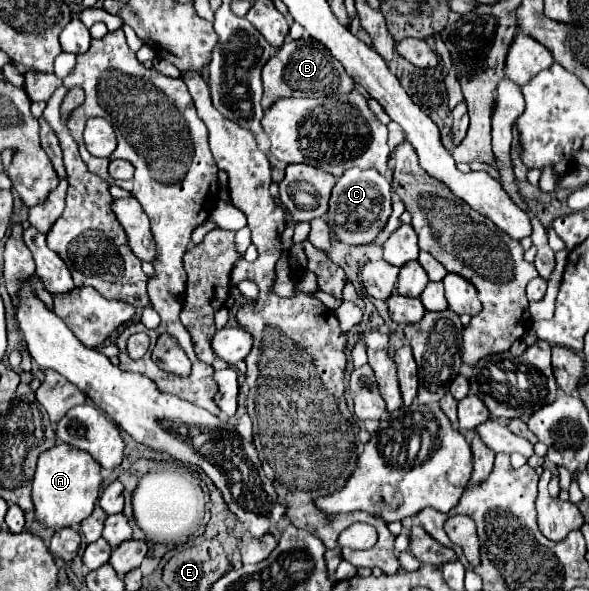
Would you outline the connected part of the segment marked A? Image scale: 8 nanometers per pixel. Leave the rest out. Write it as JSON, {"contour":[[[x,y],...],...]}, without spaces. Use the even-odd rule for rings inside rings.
{"contour":[[[57,444],[39,456],[37,472],[33,478],[35,516],[43,526],[61,528],[53,534],[49,548],[53,554],[63,558],[65,562],[69,562],[77,556],[77,550],[67,550],[67,544],[73,542],[73,544],[77,544],[77,548],[81,544],[79,532],[75,532],[73,528],[65,528],[65,526],[77,526],[93,512],[95,502],[99,498],[99,486],[103,482],[99,470],[101,470],[101,466],[93,460],[91,454],[77,450],[69,444]]]}

